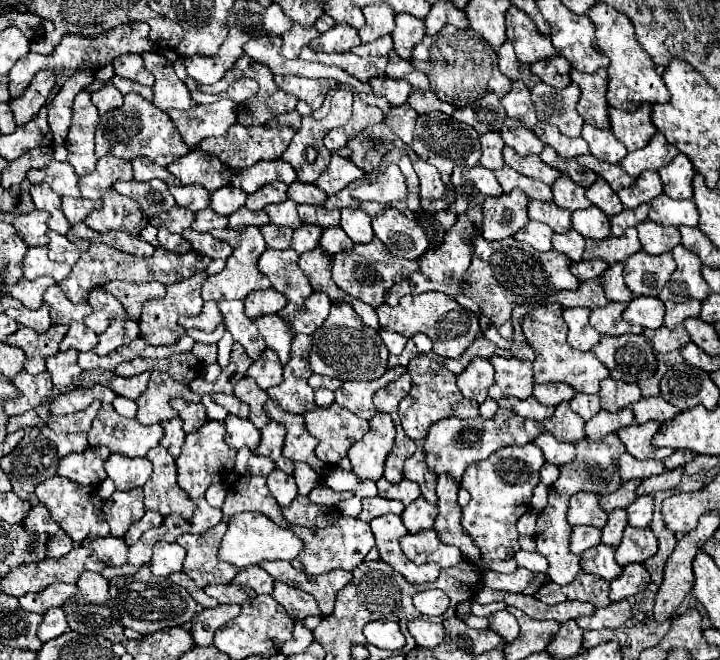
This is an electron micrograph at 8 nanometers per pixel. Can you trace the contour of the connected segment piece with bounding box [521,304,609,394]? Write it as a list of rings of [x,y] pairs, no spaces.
[[[547,304],[547,306],[539,306],[539,308],[531,310],[523,318],[521,326],[523,326],[525,338],[535,348],[535,354],[537,354],[537,358],[533,362],[535,382],[539,382],[539,384],[565,382],[565,384],[573,386],[577,392],[597,394],[599,392],[599,382],[603,378],[609,378],[609,370],[591,352],[579,352],[579,350],[573,350],[567,344],[567,340],[565,340],[567,324],[563,322],[559,304]]]

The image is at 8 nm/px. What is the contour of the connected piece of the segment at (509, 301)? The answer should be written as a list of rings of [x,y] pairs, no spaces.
[[[475,236],[471,244],[473,244],[473,258],[471,266],[463,276],[463,294],[479,304],[481,314],[485,314],[495,324],[497,332],[505,340],[513,338],[511,310],[515,306],[543,304],[555,292],[575,290],[579,286],[579,280],[569,270],[571,260],[565,254],[559,254],[557,250],[537,252],[531,250],[531,246],[527,246],[525,242],[519,242],[515,238],[489,242],[483,236]]]

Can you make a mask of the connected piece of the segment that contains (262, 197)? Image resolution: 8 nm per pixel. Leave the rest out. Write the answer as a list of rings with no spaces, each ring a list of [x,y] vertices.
[[[271,182],[271,184],[259,188],[257,192],[253,192],[251,196],[247,196],[245,206],[249,210],[263,210],[265,206],[269,206],[273,202],[287,200],[285,192],[287,192],[287,184],[285,182]]]

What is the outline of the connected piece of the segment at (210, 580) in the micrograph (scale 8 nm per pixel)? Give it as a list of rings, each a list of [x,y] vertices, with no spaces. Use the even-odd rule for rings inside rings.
[[[219,522],[205,534],[183,534],[177,538],[177,544],[187,550],[183,572],[199,588],[205,588],[207,584],[229,584],[237,574],[235,566],[217,560],[217,550],[225,532],[227,524]]]

